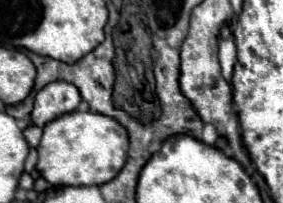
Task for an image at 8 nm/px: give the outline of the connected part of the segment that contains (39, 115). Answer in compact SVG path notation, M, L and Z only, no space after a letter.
M55 81L53 85L45 85L35 95L35 105L29 115L29 125L43 127L49 121L73 113L81 103L81 97L77 93L75 85L69 85L65 81Z

